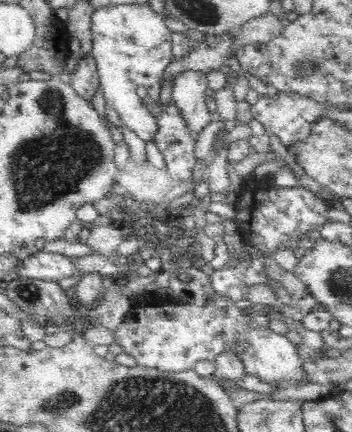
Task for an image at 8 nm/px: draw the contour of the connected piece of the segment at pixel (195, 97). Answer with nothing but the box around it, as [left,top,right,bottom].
[173,71,212,138]

